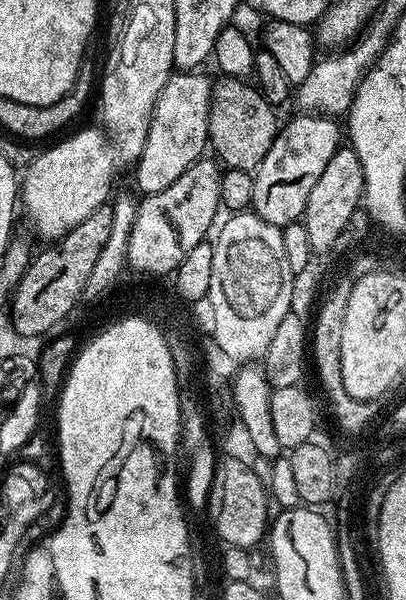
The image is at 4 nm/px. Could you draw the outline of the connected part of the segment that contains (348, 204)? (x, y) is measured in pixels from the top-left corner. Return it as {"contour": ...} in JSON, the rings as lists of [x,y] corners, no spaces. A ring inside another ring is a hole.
{"contour":[[[351,147],[337,148],[334,155],[330,155],[330,163],[322,167],[322,175],[318,175],[318,183],[314,183],[314,188],[310,191],[310,199],[306,199],[304,216],[302,218],[307,234],[310,235],[310,247],[314,251],[328,251],[334,239],[337,238],[342,227],[349,222],[350,215],[354,210],[362,205],[364,195],[364,176],[362,175],[362,163],[358,155]]]}

